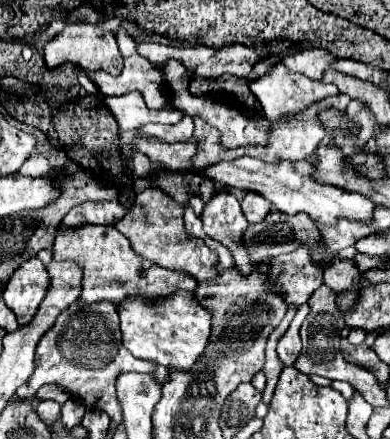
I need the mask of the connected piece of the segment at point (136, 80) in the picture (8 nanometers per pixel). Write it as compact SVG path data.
M123 28L119 30L117 36L119 36L119 50L121 50L123 60L125 60L123 72L121 72L119 76L111 76L111 74L107 74L107 72L87 72L87 76L97 84L97 88L101 90L103 96L123 96L123 94L127 94L127 92L131 92L131 90L137 90L137 92L143 94L147 106L153 108L153 110L155 110L155 108L161 108L163 104L167 104L167 102L169 102L169 94L167 94L165 88L163 88L165 78L163 78L161 70L155 68L147 58L143 58L143 56L137 54L137 50L135 50L135 48L137 48L137 42L135 42Z

